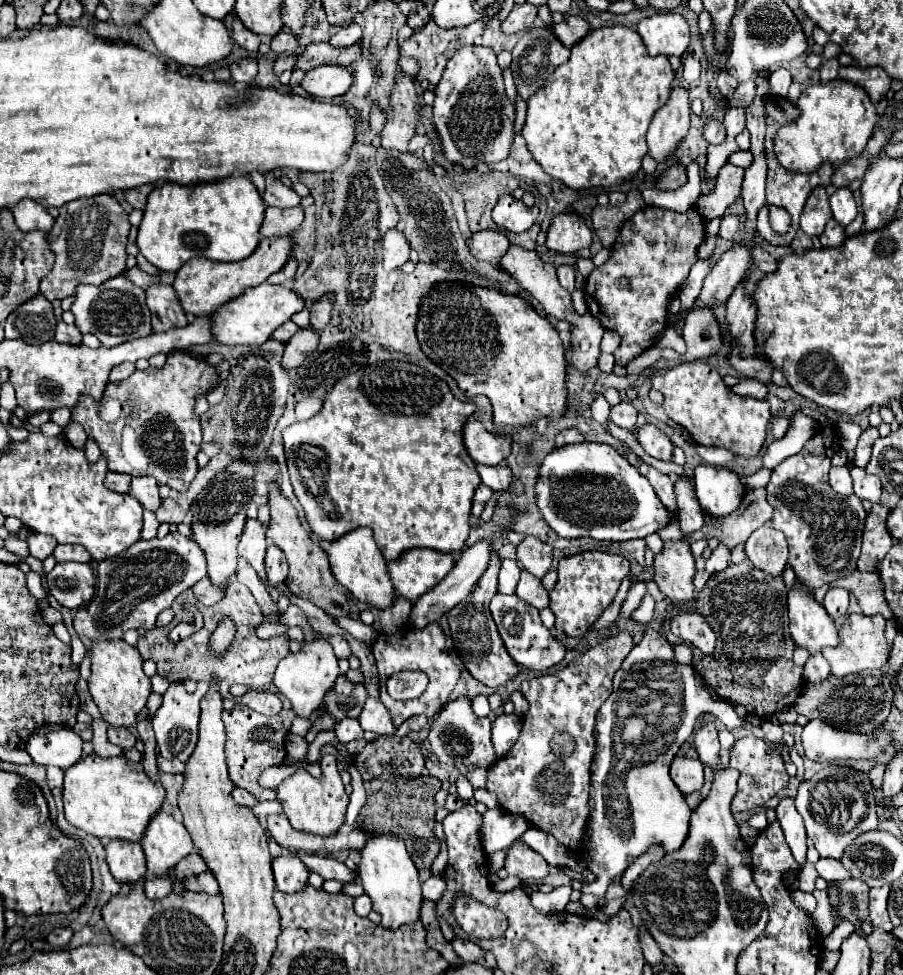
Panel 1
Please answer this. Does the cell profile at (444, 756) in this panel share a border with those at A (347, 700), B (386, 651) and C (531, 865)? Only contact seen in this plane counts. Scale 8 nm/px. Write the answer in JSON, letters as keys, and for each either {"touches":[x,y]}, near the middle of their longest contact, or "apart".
{"A":"apart","B":{"touches":[442,709]},"C":"apart"}

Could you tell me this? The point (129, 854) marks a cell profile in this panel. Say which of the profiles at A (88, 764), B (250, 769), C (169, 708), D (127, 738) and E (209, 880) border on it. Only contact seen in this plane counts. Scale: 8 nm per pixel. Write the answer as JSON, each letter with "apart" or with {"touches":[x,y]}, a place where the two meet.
{"A":{"touches":[124,840]},"B":"apart","C":"apart","D":"apart","E":"apart"}

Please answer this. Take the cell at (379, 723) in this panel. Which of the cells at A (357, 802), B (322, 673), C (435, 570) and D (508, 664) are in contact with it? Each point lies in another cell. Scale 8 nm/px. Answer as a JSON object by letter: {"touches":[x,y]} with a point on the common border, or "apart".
{"A":"apart","B":"apart","C":"apart","D":"apart"}

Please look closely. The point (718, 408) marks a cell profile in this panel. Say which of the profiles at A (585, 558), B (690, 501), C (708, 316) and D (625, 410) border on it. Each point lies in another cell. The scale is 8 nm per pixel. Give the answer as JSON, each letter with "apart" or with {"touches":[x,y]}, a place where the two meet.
{"A":"apart","B":"apart","C":{"touches":[693,361]},"D":"apart"}

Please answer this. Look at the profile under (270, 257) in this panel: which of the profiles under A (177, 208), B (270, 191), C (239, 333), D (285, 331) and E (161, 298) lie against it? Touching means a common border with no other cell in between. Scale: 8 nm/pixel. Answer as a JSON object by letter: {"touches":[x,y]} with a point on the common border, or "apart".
{"A":{"touches":[219,260]},"B":"apart","C":{"touches":[236,297]},"D":"apart","E":{"touches":[178,299]}}

